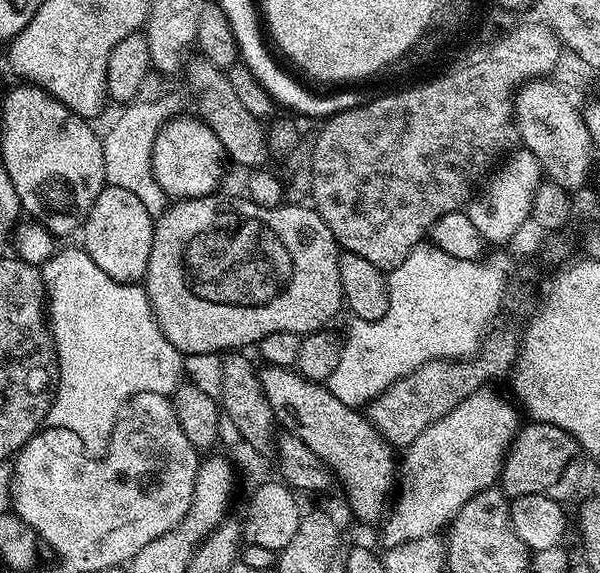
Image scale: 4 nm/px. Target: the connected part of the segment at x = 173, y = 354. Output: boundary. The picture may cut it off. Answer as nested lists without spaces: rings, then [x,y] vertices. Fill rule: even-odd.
[[[82,246],[67,247],[56,250],[55,254],[42,264],[43,285],[46,288],[45,295],[49,300],[49,330],[52,339],[55,341],[55,356],[59,358],[59,386],[51,400],[51,408],[47,414],[46,426],[55,427],[60,433],[67,431],[71,435],[79,438],[79,443],[84,452],[92,457],[102,457],[107,454],[107,444],[111,441],[111,430],[115,424],[119,411],[127,400],[133,398],[137,393],[157,393],[158,395],[170,396],[175,388],[179,386],[184,378],[183,365],[184,356],[171,344],[165,337],[165,333],[161,333],[161,329],[157,325],[155,315],[151,311],[151,303],[147,300],[146,290],[142,286],[131,284],[121,284],[109,277],[93,261],[93,258],[87,253]]]

